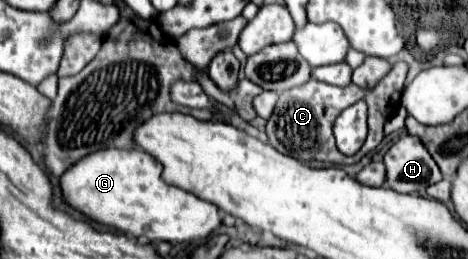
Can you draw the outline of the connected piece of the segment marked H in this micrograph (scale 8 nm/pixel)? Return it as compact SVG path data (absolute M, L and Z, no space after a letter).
M414 135L400 137L388 149L388 153L384 157L384 163L386 163L386 171L388 171L386 187L390 187L390 189L394 189L398 193L422 193L422 191L426 191L428 185L434 185L434 183L438 183L442 179L442 173L440 173L438 165L434 163L434 159L430 157L428 149Z

